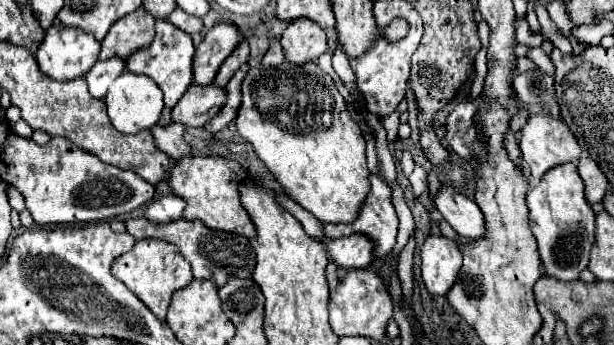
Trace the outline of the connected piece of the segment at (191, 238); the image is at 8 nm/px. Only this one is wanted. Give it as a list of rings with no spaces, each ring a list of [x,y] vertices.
[[[139,217],[139,219],[127,219],[125,225],[127,225],[127,233],[131,233],[137,241],[139,239],[163,239],[167,243],[177,245],[181,249],[181,255],[191,263],[195,279],[211,277],[215,279],[219,287],[223,287],[229,275],[237,275],[245,279],[253,273],[255,255],[253,255],[253,247],[247,237],[241,237],[241,235],[237,237],[233,233],[215,231],[215,229],[205,227],[201,221],[187,221],[187,219],[177,219],[167,225],[157,225],[145,217]]]

